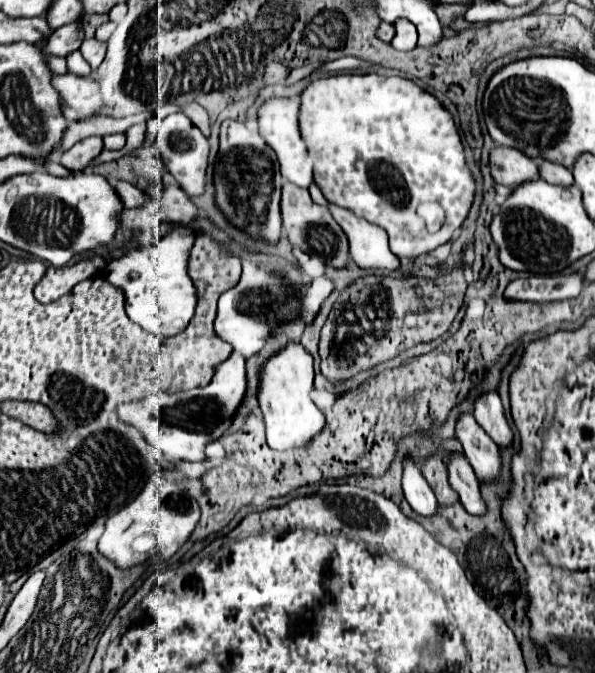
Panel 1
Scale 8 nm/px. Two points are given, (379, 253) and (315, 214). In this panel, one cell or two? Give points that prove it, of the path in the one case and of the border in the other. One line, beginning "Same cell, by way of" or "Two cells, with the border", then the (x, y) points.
Two cells, with the border (328, 208), (349, 240), (349, 251), (353, 261)

